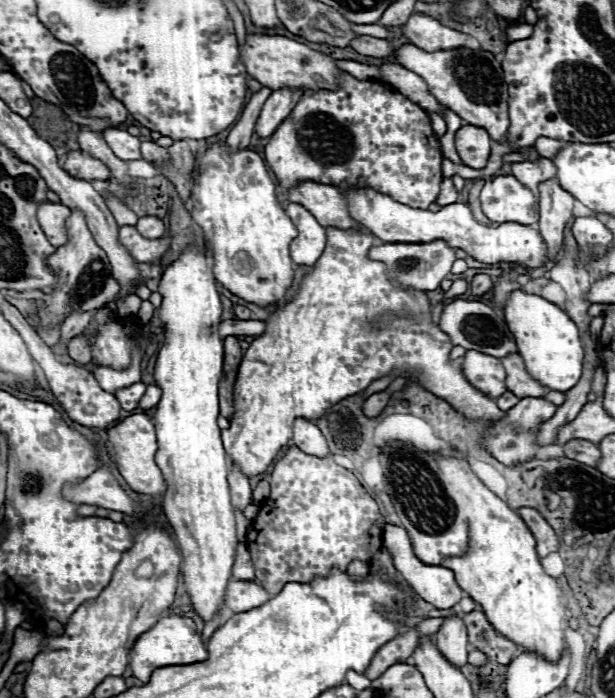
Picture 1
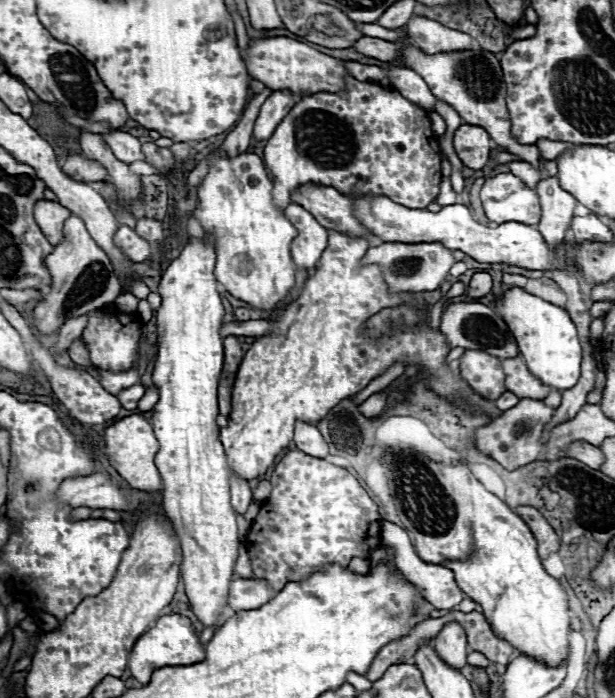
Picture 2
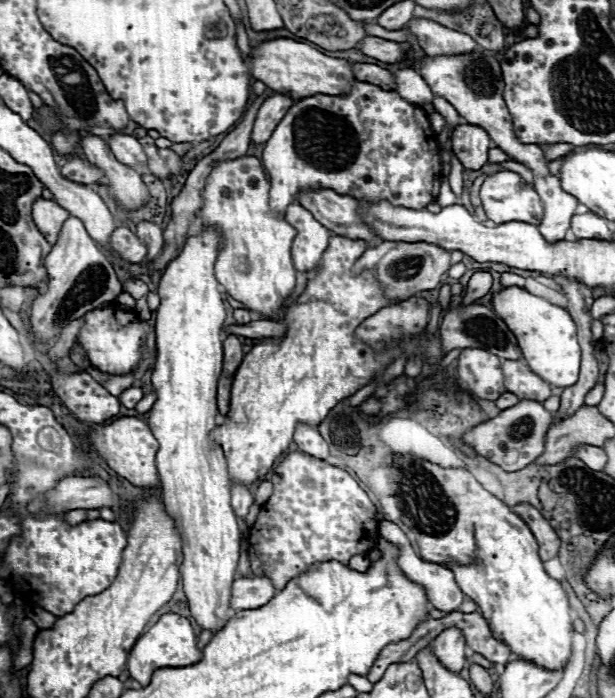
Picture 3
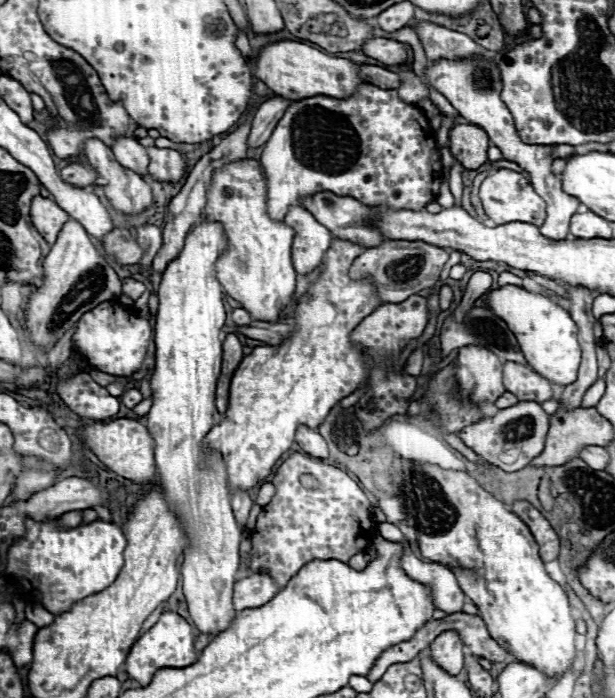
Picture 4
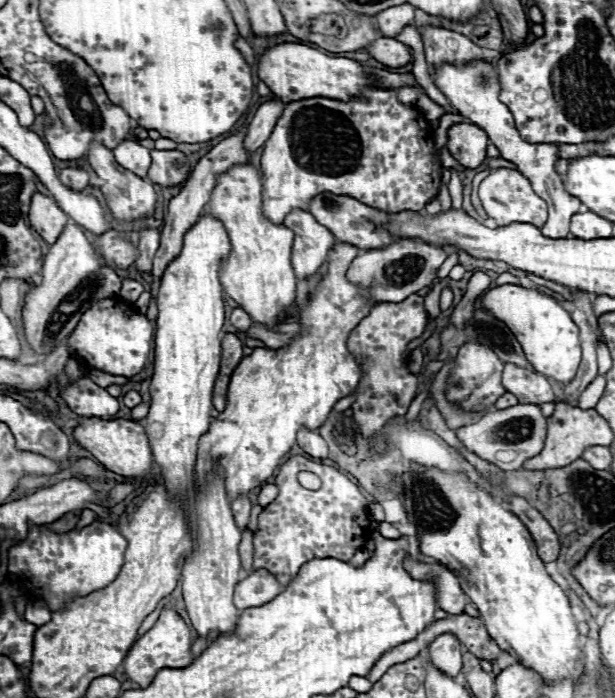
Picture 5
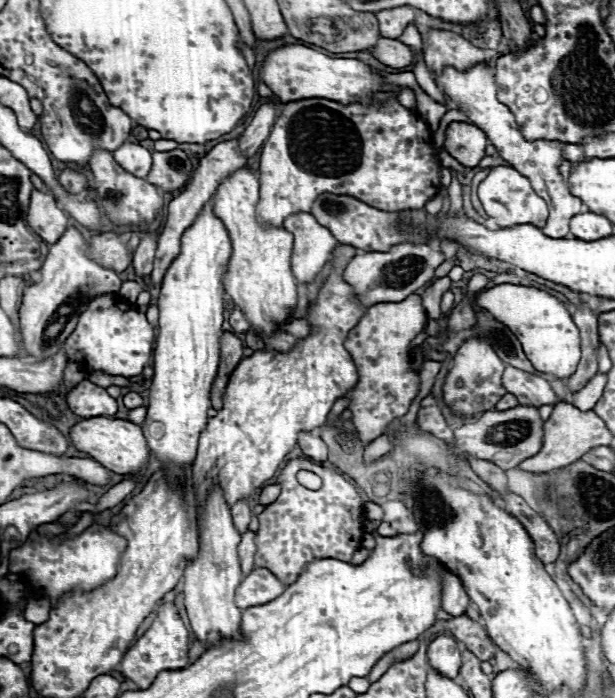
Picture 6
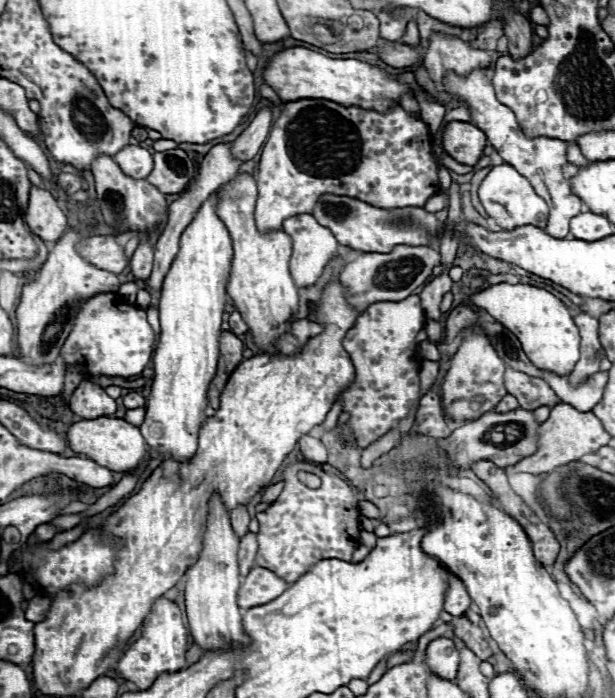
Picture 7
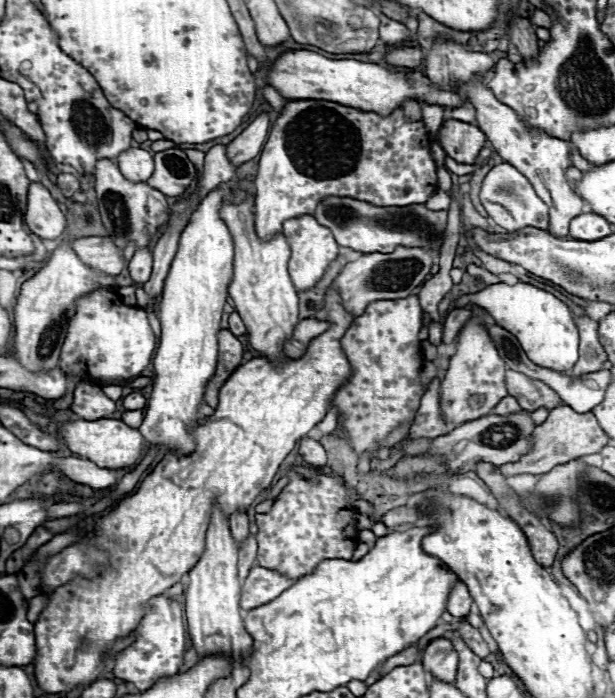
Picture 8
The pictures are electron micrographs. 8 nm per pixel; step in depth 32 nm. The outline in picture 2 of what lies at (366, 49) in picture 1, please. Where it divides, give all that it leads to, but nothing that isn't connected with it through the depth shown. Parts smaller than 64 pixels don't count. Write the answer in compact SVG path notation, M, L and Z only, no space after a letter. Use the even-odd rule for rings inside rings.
M362 36L360 40L354 42L352 48L356 48L364 56L378 58L382 62L394 62L398 58L398 46L394 42L372 38L372 36Z

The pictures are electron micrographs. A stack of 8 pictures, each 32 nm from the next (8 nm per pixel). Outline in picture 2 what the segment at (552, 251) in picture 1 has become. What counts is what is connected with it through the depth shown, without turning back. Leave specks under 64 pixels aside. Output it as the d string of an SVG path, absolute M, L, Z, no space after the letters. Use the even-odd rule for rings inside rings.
M546 178L538 182L538 196L542 206L540 232L550 244L550 248L558 248L564 242L564 234L570 226L572 212L576 206L576 198L560 188L556 178Z

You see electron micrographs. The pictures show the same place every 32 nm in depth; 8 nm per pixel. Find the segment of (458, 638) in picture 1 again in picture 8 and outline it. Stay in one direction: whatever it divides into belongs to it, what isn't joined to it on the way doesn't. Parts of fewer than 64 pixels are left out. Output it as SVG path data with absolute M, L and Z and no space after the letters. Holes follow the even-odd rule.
M446 638L432 640L424 650L424 666L434 678L442 682L454 682L458 670L458 654L452 642Z

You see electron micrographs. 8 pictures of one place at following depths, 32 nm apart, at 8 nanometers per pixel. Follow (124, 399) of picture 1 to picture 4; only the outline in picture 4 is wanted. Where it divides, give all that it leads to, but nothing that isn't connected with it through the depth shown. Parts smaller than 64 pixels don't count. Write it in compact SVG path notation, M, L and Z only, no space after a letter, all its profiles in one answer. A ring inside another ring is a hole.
M130 388L130 390L126 390L120 398L122 398L122 404L124 404L126 408L134 408L134 406L142 400L142 394L140 394L138 388Z

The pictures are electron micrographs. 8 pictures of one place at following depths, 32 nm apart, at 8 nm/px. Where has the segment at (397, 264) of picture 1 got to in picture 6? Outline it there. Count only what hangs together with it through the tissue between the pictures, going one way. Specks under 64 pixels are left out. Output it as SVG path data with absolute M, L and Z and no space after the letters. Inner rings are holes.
M394 244L388 252L364 252L352 258L344 270L344 280L354 286L360 302L372 306L376 302L402 302L418 288L432 284L434 270L444 262L440 250L430 248L428 244Z

